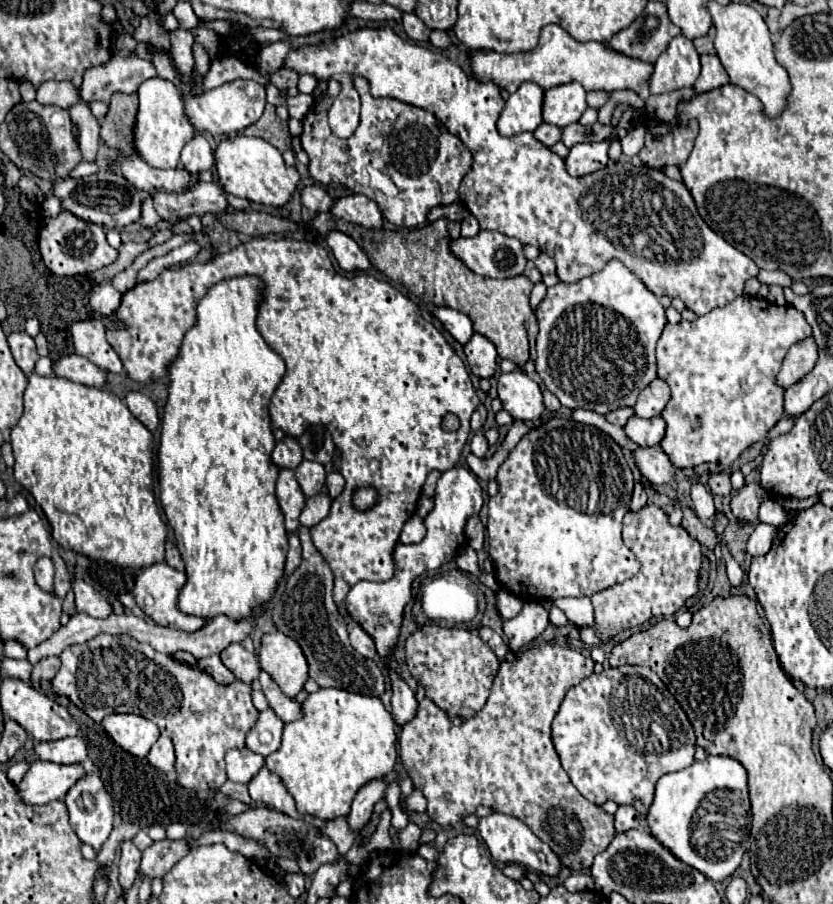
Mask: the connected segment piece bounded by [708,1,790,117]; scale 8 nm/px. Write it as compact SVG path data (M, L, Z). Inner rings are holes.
M716 1L708 3L708 11L712 15L714 27L716 27L716 39L714 47L718 51L718 57L730 75L730 83L742 87L744 91L756 95L762 103L762 111L768 117L776 117L782 113L786 105L786 97L790 93L790 79L786 69L776 61L772 39L768 33L768 27L762 19L762 15L752 9L746 3L730 3L730 5L718 5Z

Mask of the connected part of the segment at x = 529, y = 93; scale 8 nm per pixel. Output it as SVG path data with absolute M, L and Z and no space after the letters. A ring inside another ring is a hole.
M526 81L518 91L510 95L506 107L498 119L498 131L504 137L512 137L516 133L534 131L542 123L542 103L544 89L534 81Z

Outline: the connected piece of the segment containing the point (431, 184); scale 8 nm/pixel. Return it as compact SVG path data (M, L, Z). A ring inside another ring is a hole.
M354 75L354 89L362 99L362 113L358 129L348 137L340 139L332 133L328 125L328 109L338 97L342 85L336 79L326 81L326 91L314 99L314 107L304 117L302 149L306 151L310 163L308 171L312 179L320 185L338 183L360 193L378 203L382 215L398 227L418 227L428 221L428 213L438 205L452 205L458 201L458 187L462 177L470 169L470 153L460 139L450 135L432 113L412 107L408 103L390 99L390 97L372 97L366 77ZM368 165L384 173L394 189L394 195L384 193L378 185L368 183Z

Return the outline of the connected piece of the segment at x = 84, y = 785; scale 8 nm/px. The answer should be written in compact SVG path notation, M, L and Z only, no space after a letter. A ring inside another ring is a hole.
M96 771L86 773L82 779L78 779L78 783L66 793L66 807L70 813L70 825L76 831L78 839L86 845L94 847L94 853L100 853L102 845L106 843L110 831L112 831L112 821L114 821L114 805L112 805L112 797L108 795L100 775Z

